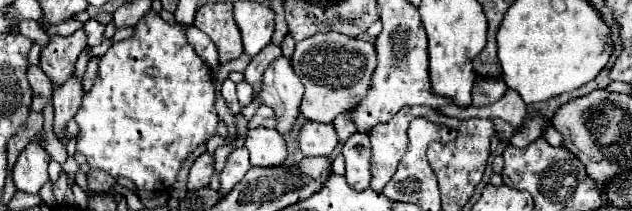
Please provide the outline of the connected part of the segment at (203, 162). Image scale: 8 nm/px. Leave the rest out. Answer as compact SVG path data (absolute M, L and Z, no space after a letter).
M203 152L191 166L191 172L189 172L189 190L197 190L197 188L205 188L209 186L211 178L215 174L215 156L209 154L209 152Z

